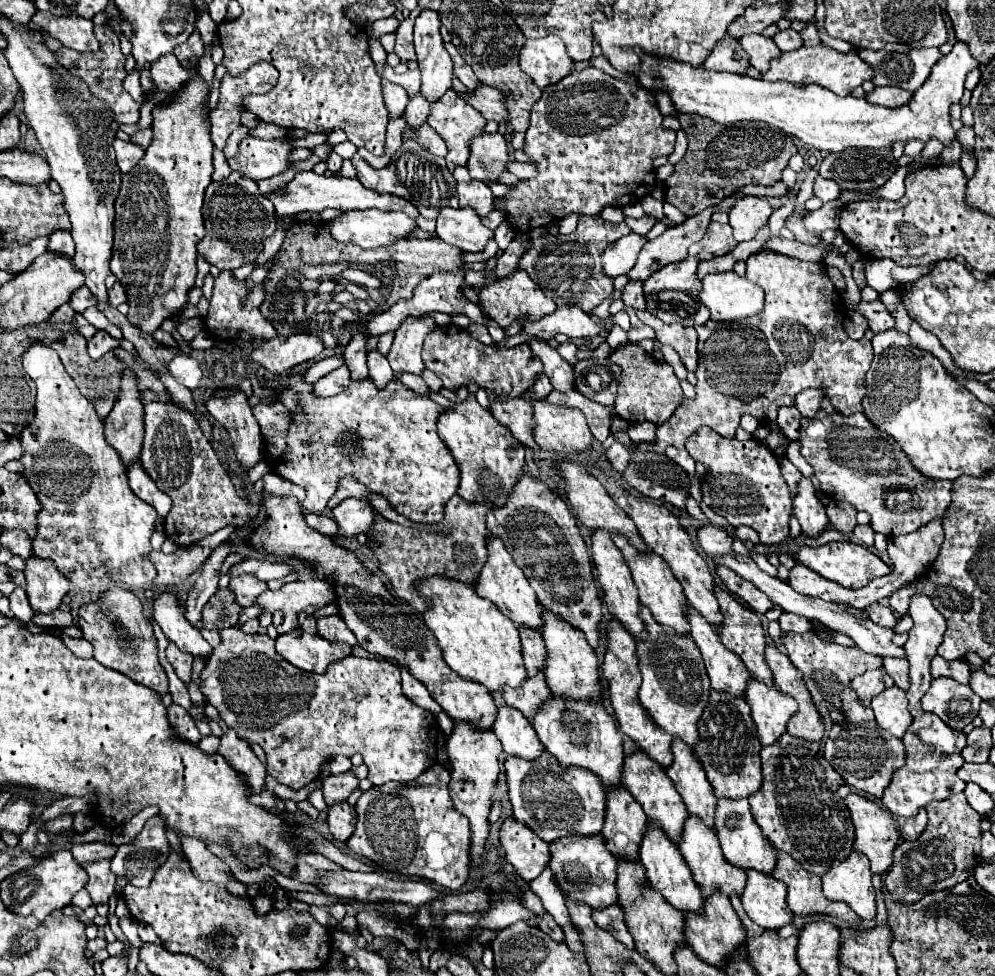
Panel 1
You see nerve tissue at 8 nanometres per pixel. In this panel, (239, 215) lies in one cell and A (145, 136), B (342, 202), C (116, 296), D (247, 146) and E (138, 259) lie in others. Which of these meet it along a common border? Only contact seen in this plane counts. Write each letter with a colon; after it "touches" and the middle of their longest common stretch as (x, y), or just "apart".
A: apart
B: touches (272, 203)
C: apart
D: touches (244, 176)
E: touches (203, 219)

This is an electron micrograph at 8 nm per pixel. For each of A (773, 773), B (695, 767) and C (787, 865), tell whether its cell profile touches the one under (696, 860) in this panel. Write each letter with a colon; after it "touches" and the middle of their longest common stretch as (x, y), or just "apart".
A: apart
B: touches (703, 822)
C: apart

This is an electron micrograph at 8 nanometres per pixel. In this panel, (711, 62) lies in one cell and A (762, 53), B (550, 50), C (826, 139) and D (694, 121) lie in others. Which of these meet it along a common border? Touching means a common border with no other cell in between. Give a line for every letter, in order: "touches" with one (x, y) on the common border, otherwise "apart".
A: touches (745, 51)
B: apart
C: touches (721, 71)
D: apart

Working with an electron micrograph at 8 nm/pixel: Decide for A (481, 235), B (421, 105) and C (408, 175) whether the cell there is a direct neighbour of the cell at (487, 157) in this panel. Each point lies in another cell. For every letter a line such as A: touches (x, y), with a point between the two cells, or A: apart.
A: apart
B: apart
C: apart

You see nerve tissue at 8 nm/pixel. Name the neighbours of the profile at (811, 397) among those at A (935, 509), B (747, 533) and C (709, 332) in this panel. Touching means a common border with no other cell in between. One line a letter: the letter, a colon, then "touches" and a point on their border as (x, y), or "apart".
A: touches (812, 417)
B: apart
C: touches (806, 389)

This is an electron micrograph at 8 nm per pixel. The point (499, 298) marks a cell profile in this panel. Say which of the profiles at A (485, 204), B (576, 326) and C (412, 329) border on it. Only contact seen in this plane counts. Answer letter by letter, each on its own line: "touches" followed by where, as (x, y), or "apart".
A: apart
B: touches (539, 318)
C: apart

